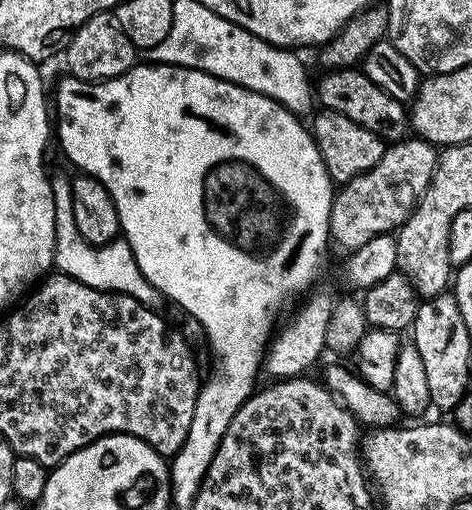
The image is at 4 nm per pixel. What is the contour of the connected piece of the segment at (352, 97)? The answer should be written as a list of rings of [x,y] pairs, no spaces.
[[[362,68],[332,69],[322,76],[317,81],[317,101],[322,108],[337,111],[348,119],[353,119],[353,123],[361,123],[365,131],[373,131],[373,135],[377,135],[384,143],[401,141],[408,136],[408,106],[393,99],[393,95],[381,91],[381,87],[377,87],[377,83],[373,83],[373,79],[369,79]]]

